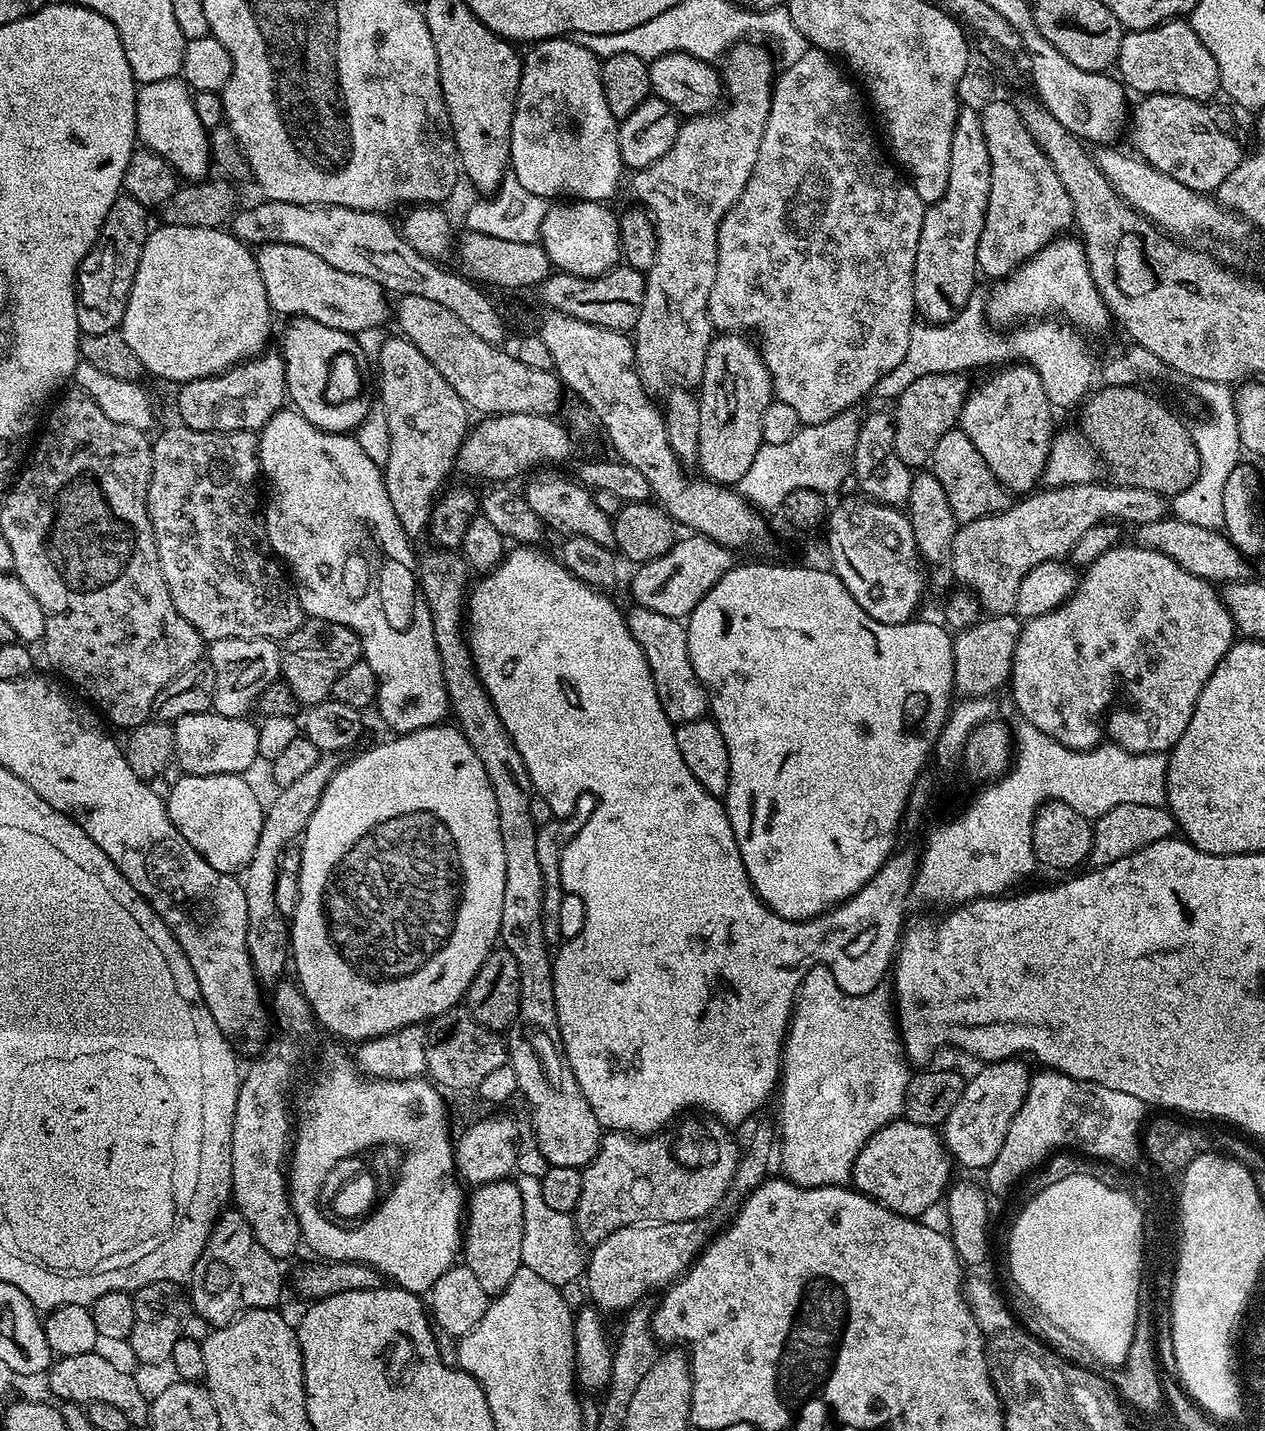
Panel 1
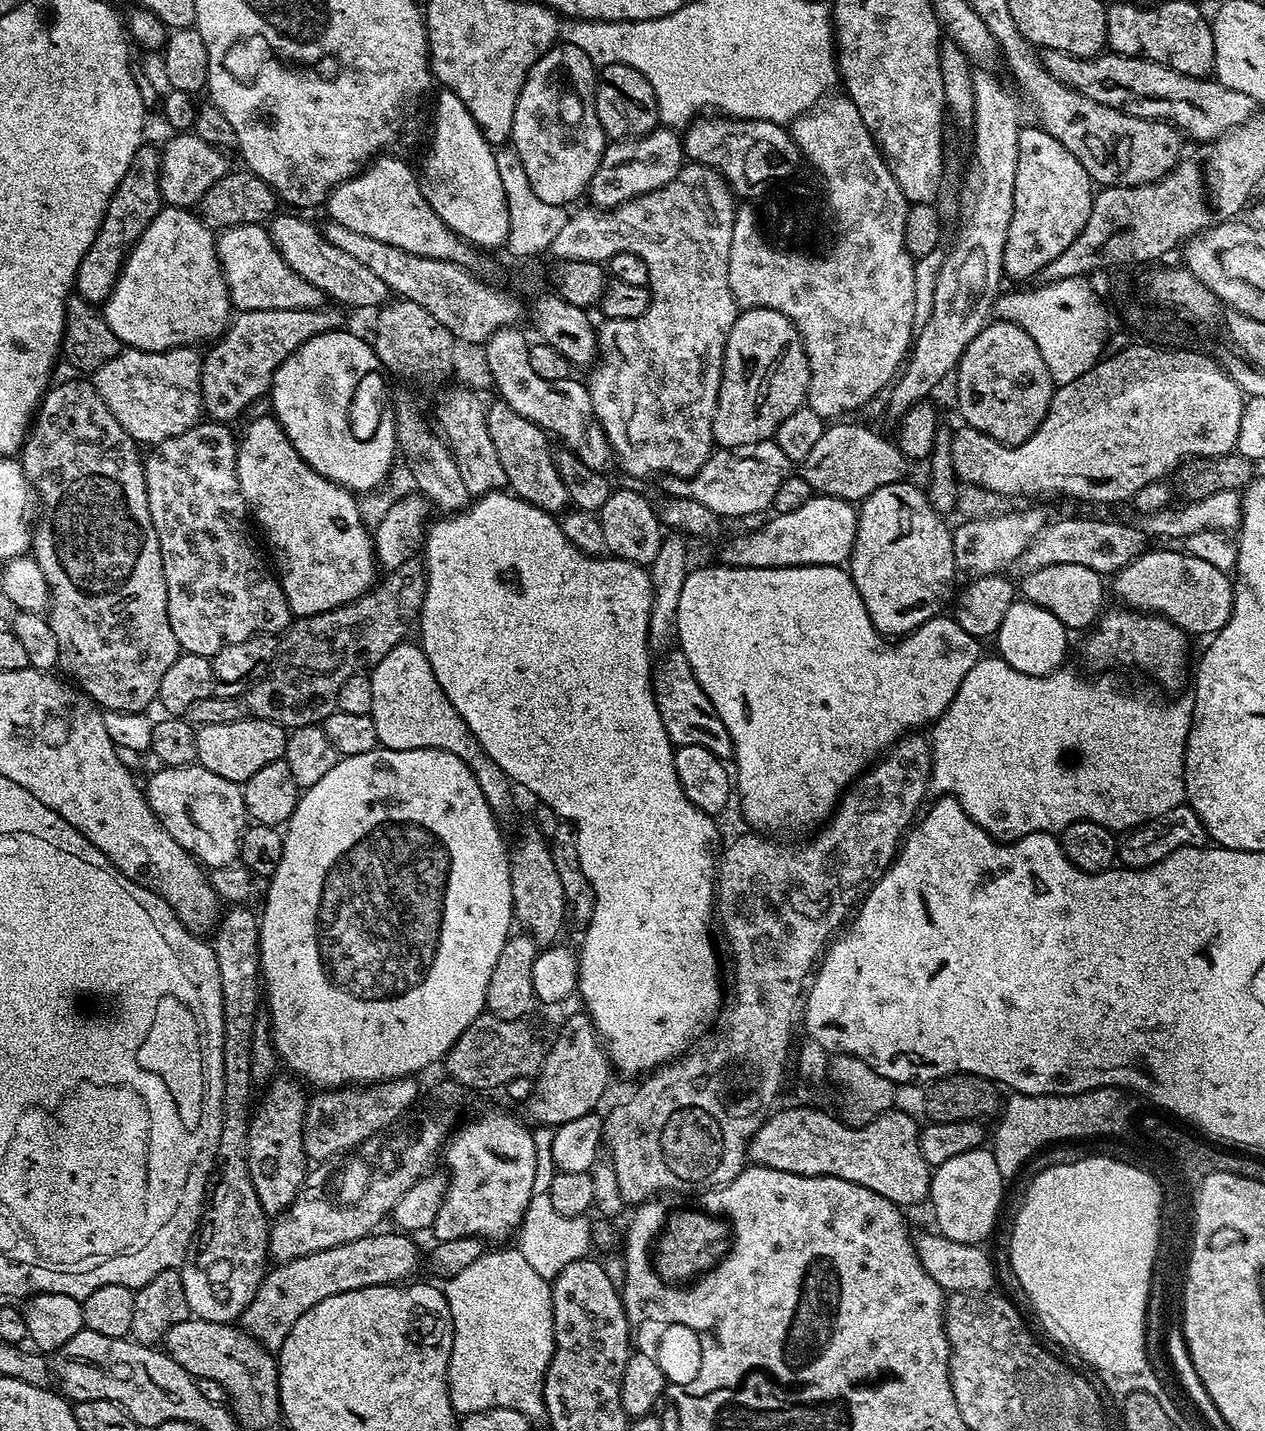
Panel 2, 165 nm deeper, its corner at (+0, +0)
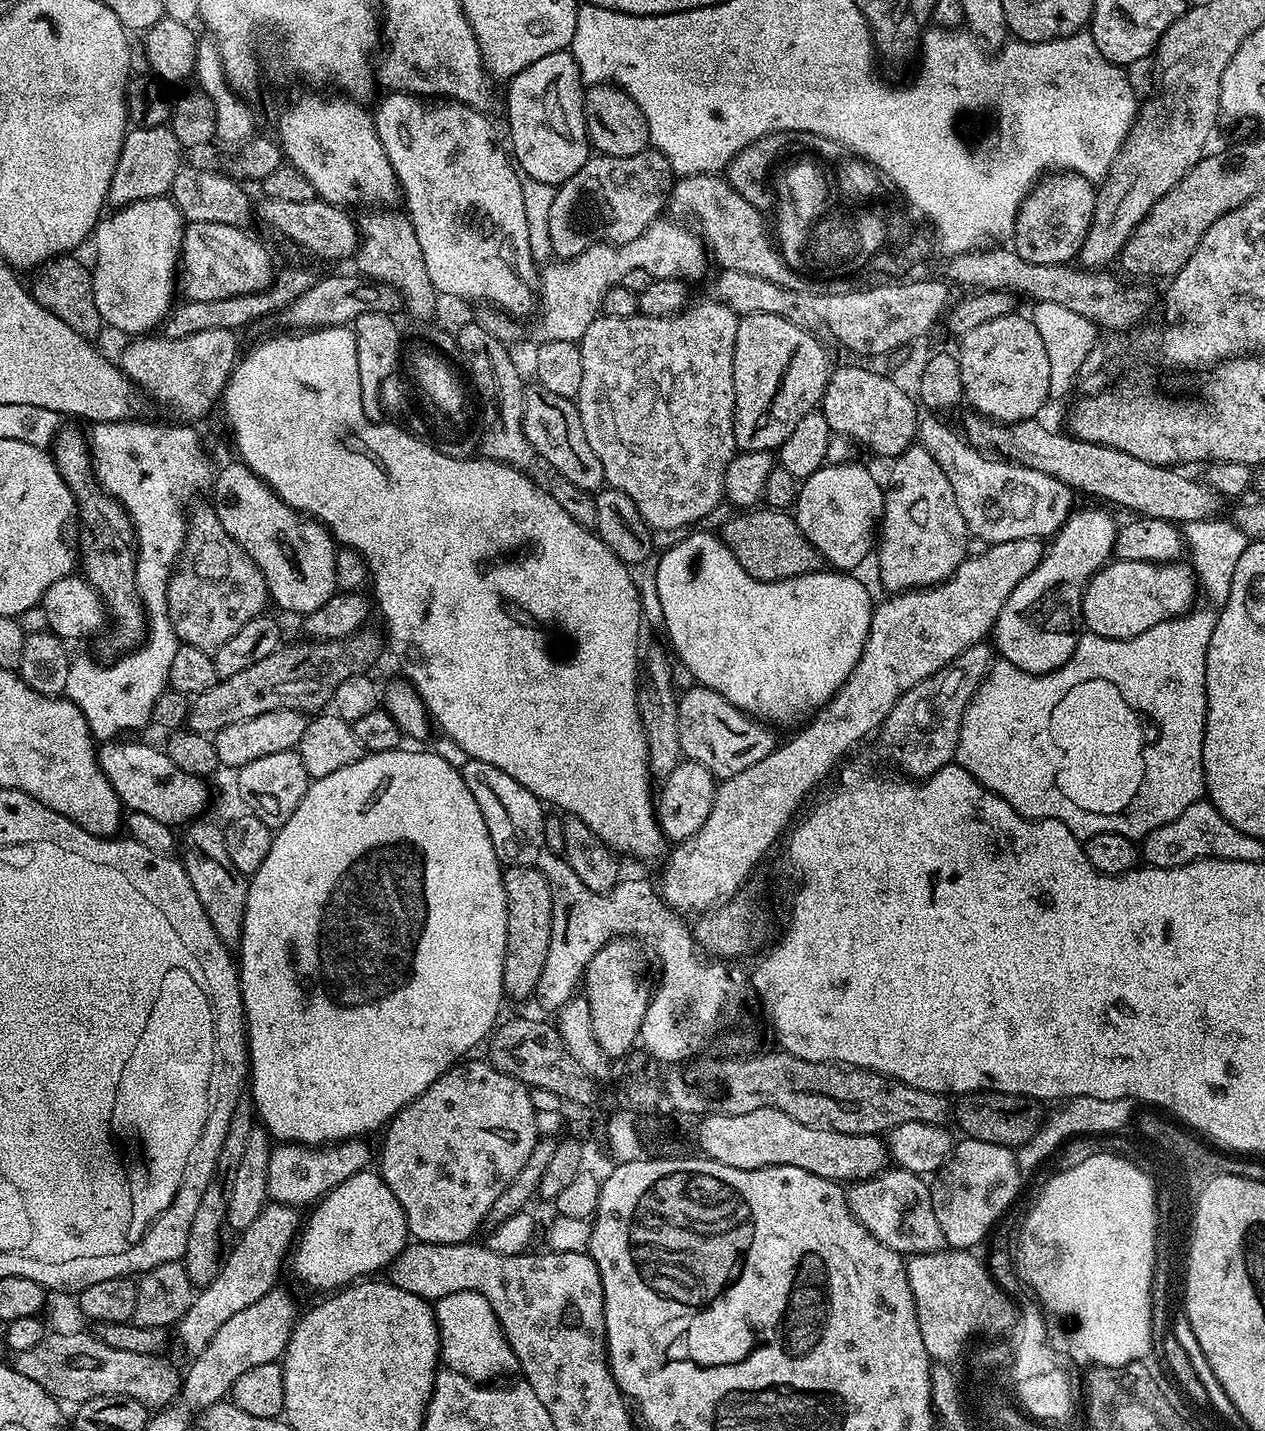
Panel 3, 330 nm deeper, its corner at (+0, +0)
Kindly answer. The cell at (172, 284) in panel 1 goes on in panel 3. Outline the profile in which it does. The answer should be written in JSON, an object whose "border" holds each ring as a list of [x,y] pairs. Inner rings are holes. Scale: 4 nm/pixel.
{"border":[[[159,196],[158,198],[150,198],[149,200],[139,200],[133,204],[125,204],[113,216],[105,215],[97,224],[94,233],[94,241],[96,240],[96,265],[91,265],[92,285],[94,286],[94,302],[98,305],[98,314],[101,321],[105,325],[108,324],[112,328],[117,328],[120,332],[129,332],[127,335],[132,338],[139,337],[141,334],[148,334],[151,328],[159,329],[164,321],[168,318],[168,313],[174,307],[174,299],[172,295],[178,292],[178,265],[180,263],[180,242],[184,237],[184,225],[186,223],[183,214],[179,211],[176,203],[168,196]]]}

